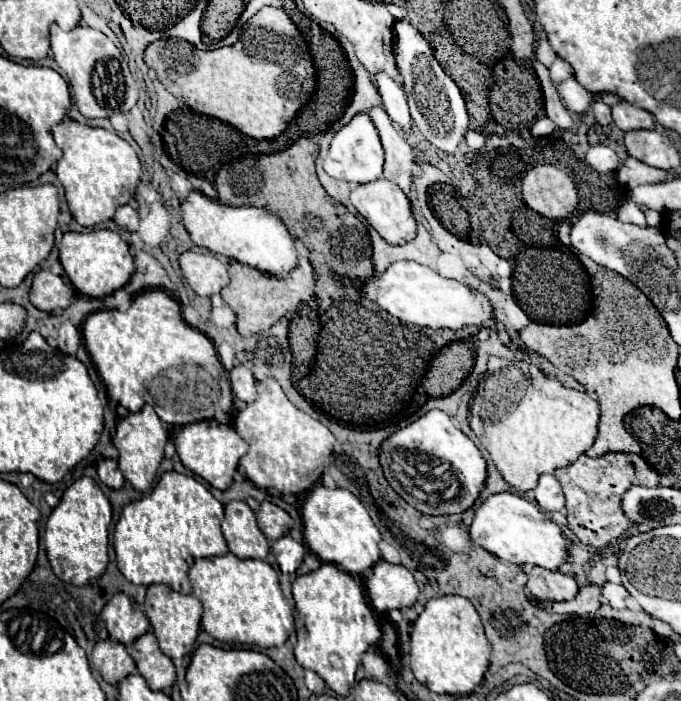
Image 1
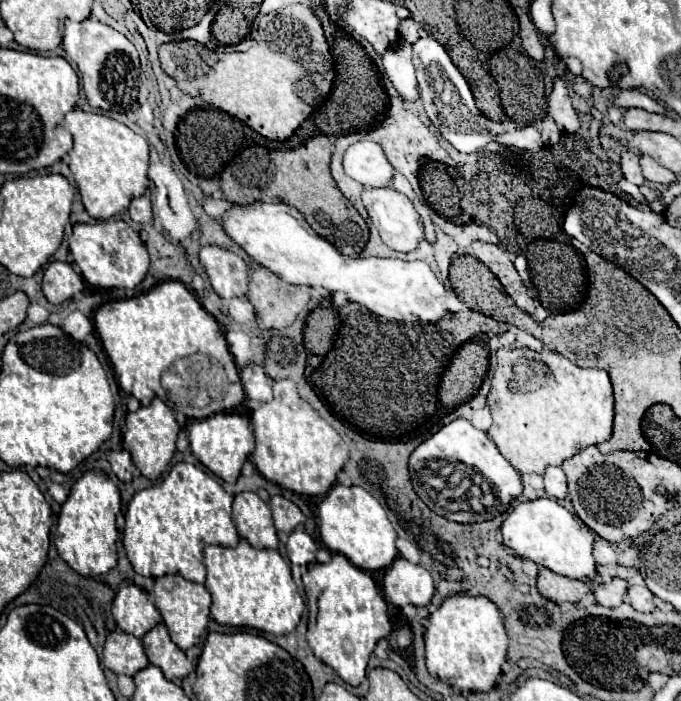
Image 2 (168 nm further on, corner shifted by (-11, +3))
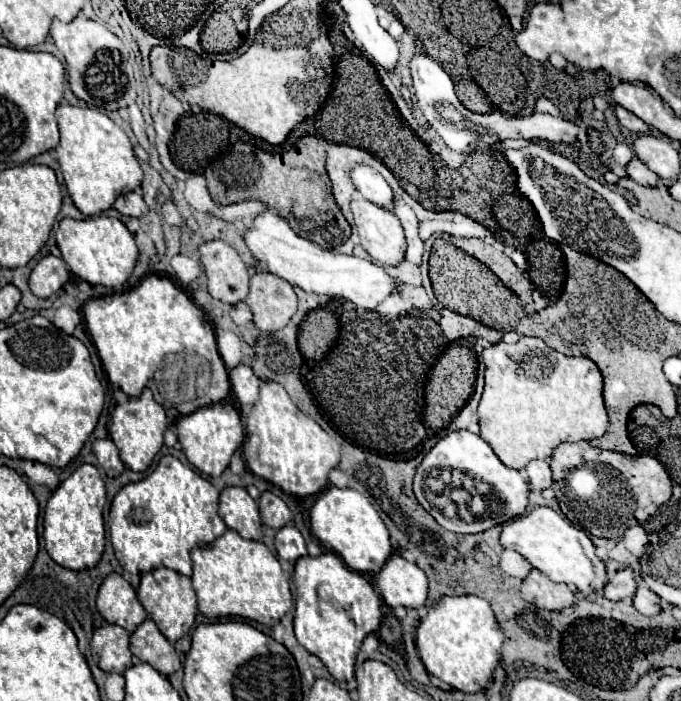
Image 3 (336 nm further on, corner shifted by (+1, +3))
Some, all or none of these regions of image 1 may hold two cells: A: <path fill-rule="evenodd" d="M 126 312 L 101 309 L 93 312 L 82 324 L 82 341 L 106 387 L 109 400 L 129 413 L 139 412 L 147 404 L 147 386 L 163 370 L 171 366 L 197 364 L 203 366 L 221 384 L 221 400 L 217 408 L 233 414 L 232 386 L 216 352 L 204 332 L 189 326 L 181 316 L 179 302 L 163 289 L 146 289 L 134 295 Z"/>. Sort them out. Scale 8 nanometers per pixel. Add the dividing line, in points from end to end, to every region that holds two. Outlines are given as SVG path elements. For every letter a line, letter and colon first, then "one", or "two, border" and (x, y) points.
A: one

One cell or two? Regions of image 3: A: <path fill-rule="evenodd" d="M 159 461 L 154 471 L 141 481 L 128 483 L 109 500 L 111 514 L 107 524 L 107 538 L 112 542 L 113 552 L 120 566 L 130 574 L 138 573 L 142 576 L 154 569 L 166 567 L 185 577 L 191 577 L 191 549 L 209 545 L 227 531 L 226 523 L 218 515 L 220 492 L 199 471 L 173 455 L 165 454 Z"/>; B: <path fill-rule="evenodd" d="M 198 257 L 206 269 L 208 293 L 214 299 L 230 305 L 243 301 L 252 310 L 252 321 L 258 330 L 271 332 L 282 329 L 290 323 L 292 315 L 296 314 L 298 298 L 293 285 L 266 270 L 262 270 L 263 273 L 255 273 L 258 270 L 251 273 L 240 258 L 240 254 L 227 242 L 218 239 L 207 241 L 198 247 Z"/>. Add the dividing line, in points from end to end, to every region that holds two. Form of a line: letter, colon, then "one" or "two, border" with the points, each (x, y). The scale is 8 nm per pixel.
A: one
B: two, border (251, 273), (248, 280), (247, 295), (243, 300)

